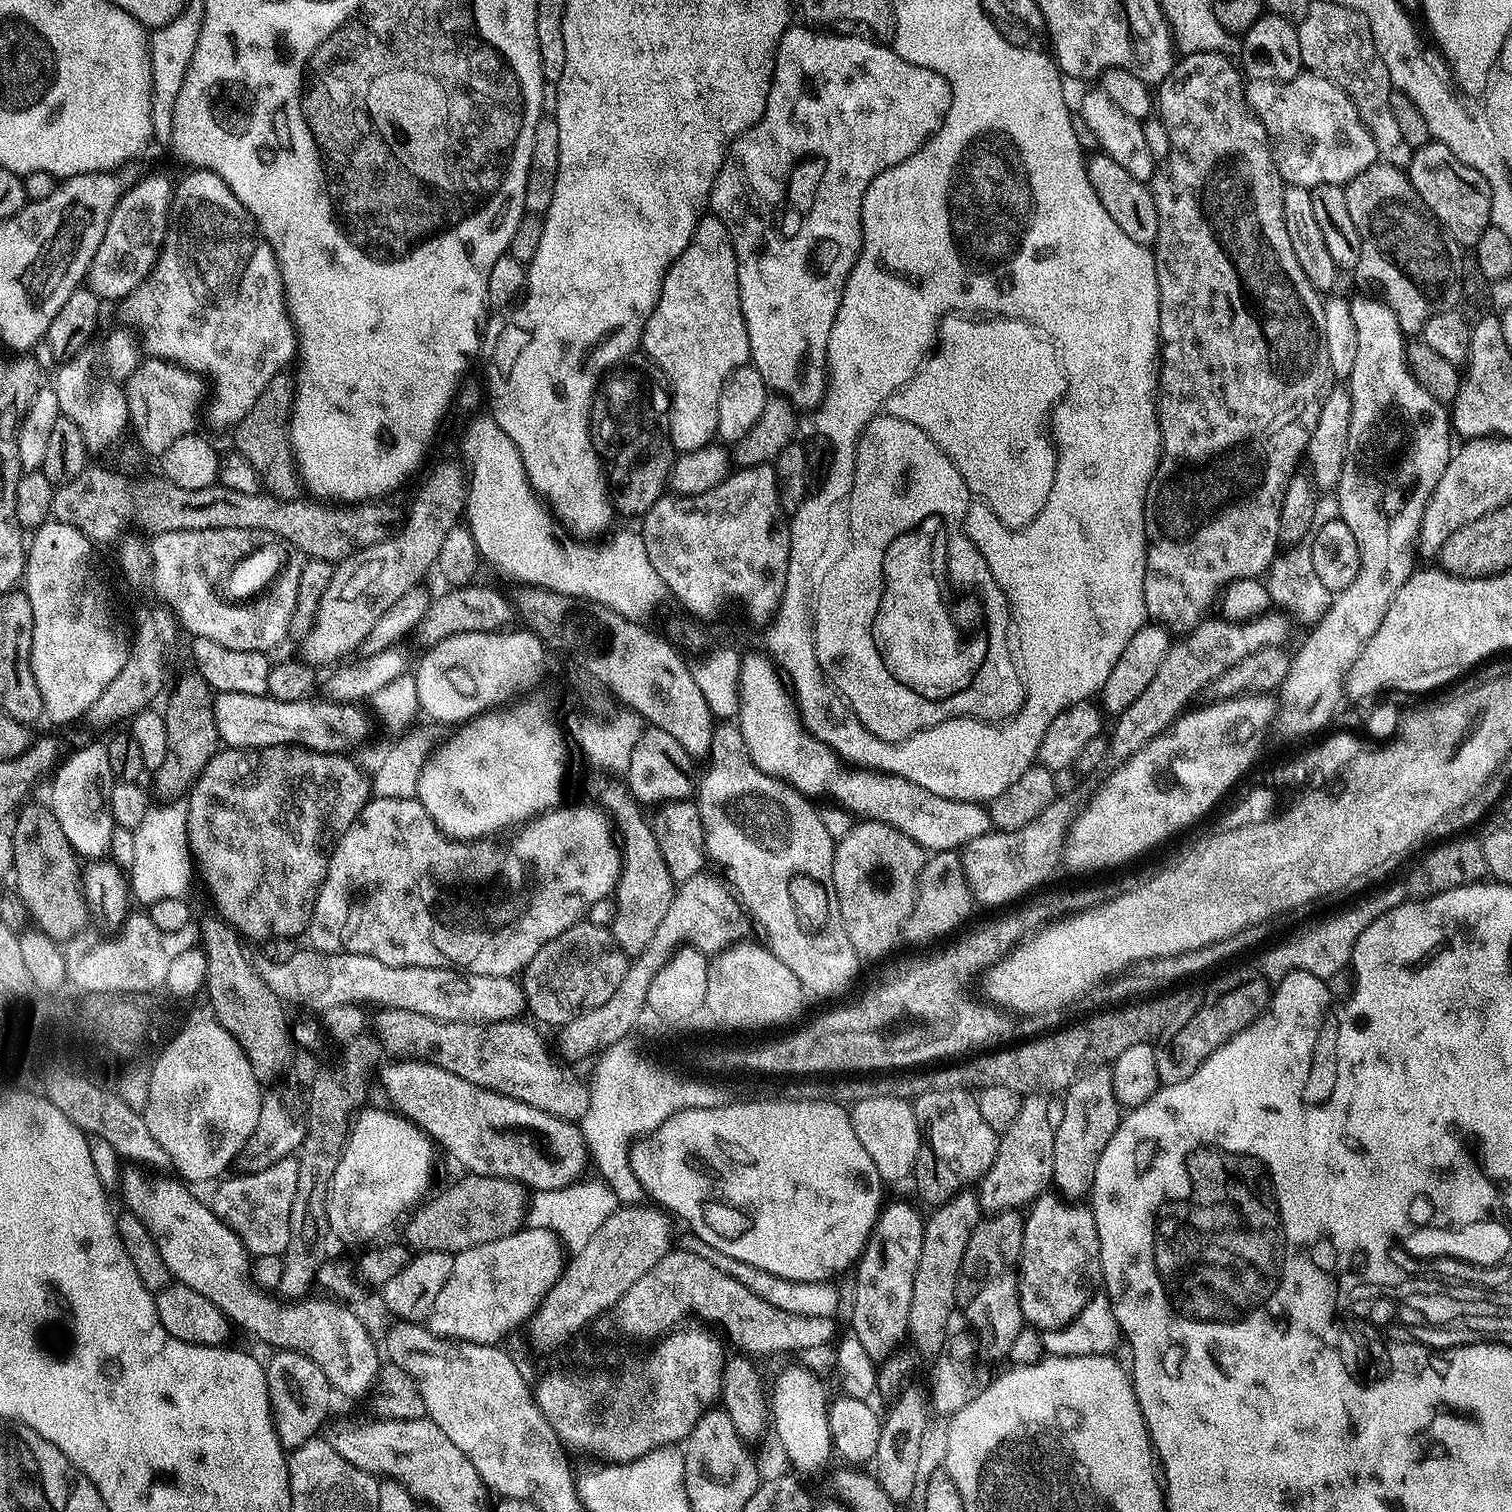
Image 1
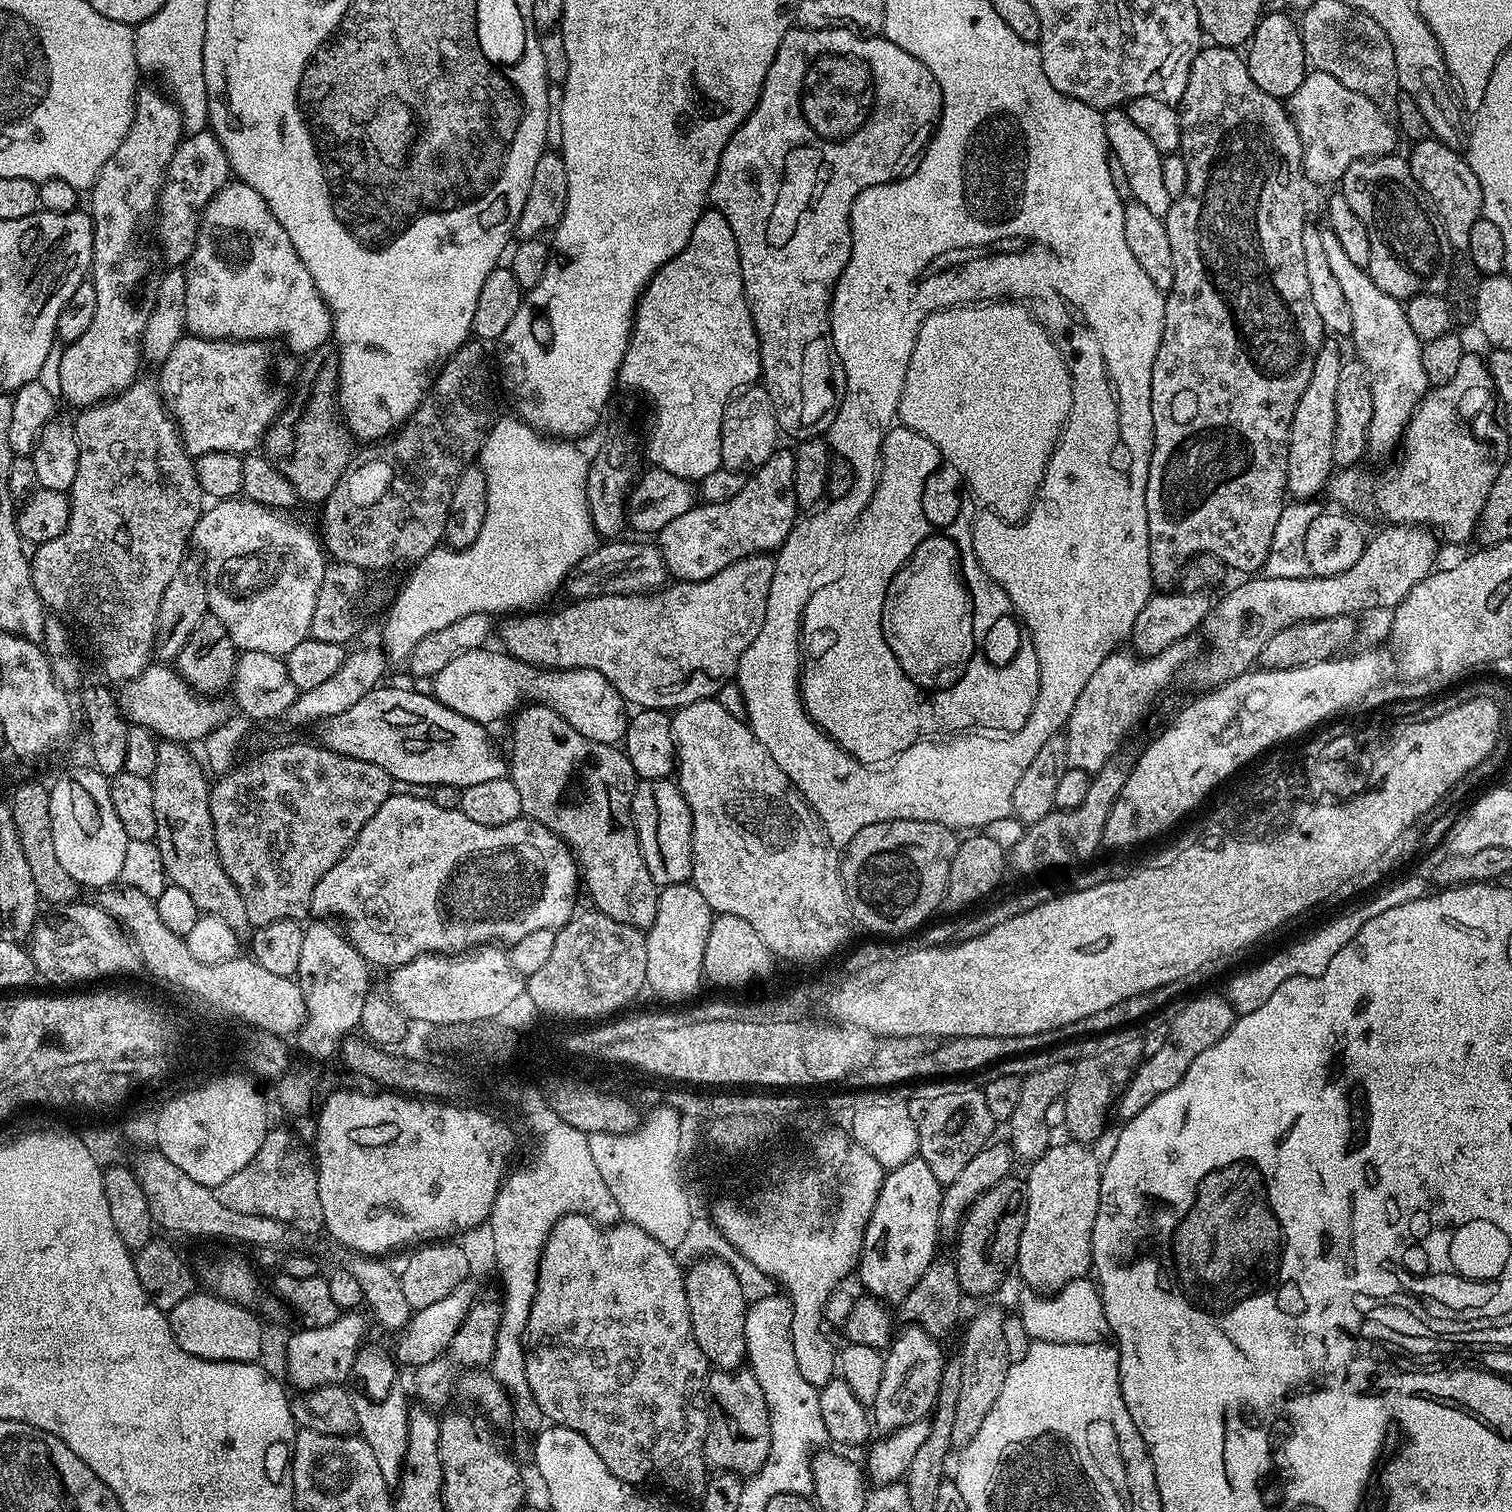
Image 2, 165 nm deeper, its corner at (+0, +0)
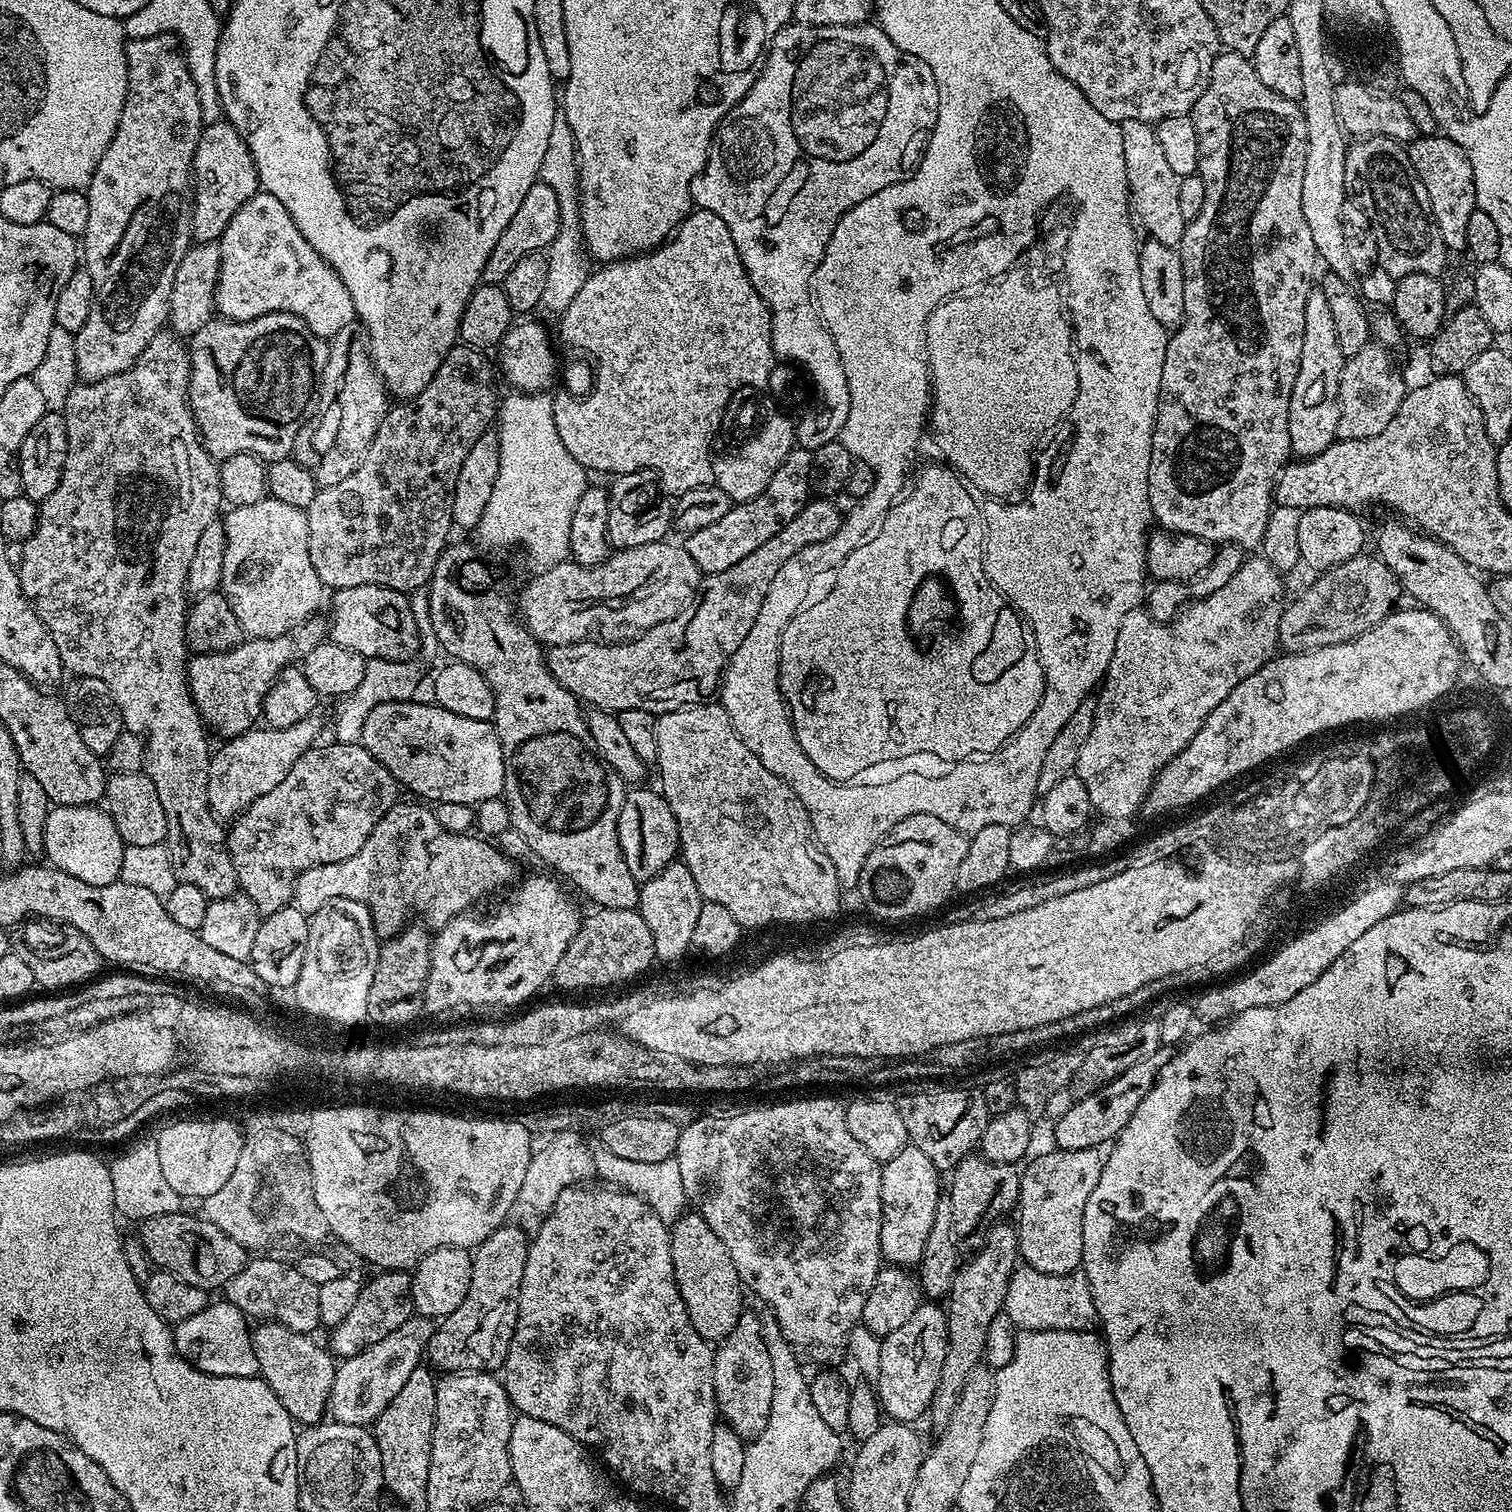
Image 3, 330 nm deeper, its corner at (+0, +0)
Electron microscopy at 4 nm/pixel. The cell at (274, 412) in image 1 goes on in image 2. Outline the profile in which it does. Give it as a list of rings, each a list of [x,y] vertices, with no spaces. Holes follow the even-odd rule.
[[[281,411],[273,420],[272,425],[264,434],[262,441],[263,455],[267,456],[269,462],[294,486],[297,497],[308,504],[323,505],[328,495],[338,486],[342,474],[346,470],[349,460],[344,457],[344,452],[354,452],[354,446],[344,446],[350,439],[349,433],[341,428],[324,428],[324,430],[302,430],[306,432],[306,440],[296,440],[294,446],[294,436],[286,432],[286,413]],[[292,448],[292,458],[290,456]]]

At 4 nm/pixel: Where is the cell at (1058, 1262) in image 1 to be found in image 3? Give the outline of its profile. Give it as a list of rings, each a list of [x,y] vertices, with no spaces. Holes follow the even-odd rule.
[[[1095,1148],[1062,1152],[1052,1150],[1049,1156],[1040,1156],[1037,1160],[1027,1161],[1028,1169],[1023,1169],[1020,1178],[1020,1256],[1027,1267],[1038,1270],[1042,1274],[1069,1276],[1081,1267],[1082,1254],[1082,1222],[1086,1214],[1086,1202],[1090,1202],[1090,1194],[1094,1194],[1094,1186],[1098,1186],[1098,1178],[1104,1169],[1104,1160]]]

